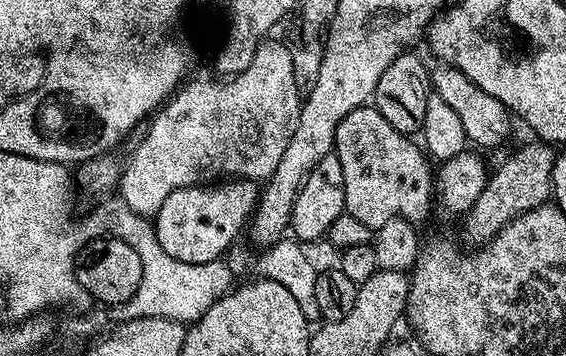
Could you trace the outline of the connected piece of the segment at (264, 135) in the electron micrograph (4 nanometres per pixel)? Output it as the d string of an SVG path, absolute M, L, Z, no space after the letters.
M275 38L258 45L248 70L229 78L183 83L153 113L150 129L125 161L121 201L136 214L153 218L164 198L193 184L245 178L265 182L276 170L298 125L303 97L292 74L292 54Z

